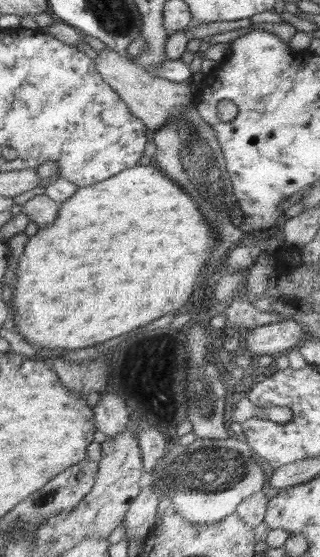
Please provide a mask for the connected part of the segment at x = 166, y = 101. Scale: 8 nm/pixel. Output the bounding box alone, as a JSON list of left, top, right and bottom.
[94,48,193,133]

